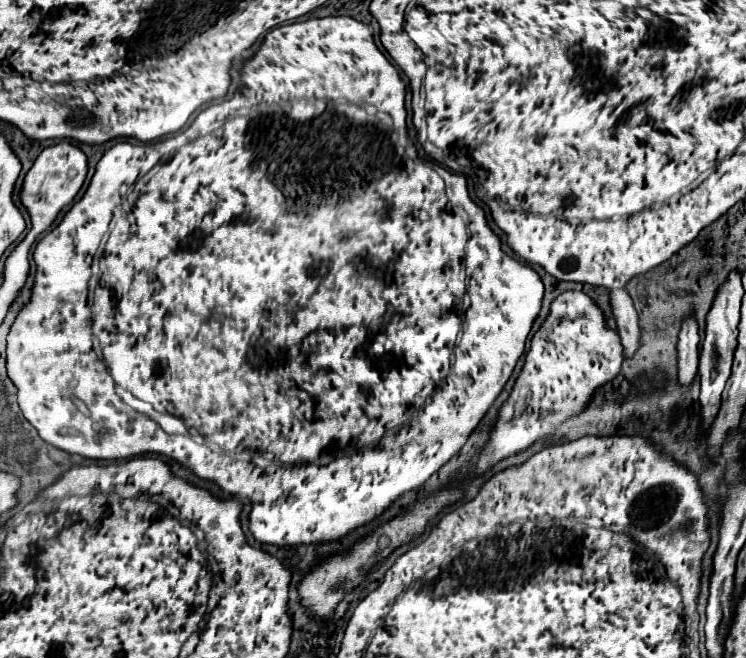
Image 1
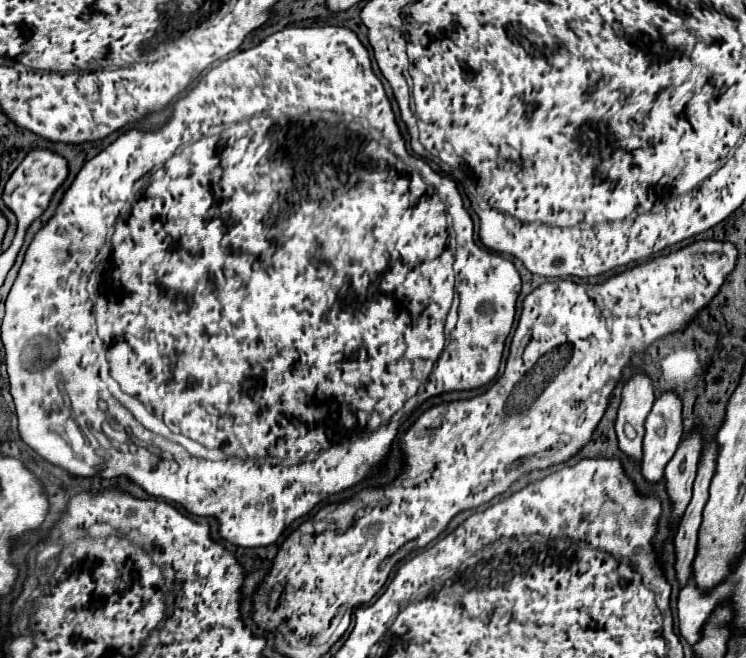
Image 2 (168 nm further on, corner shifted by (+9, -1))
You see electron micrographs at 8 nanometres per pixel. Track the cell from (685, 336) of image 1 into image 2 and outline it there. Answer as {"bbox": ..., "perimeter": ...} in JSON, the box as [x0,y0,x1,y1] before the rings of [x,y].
{"bbox":[642,391,684,481],"perimeter":[[[676,391],[662,393],[646,417],[644,435],[644,455],[642,455],[642,475],[648,481],[660,481],[664,475],[666,461],[672,459],[680,437],[684,433],[682,425],[682,399]]]}

